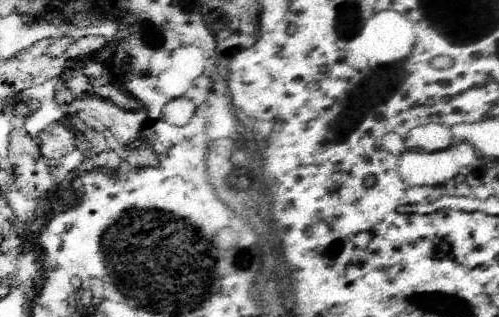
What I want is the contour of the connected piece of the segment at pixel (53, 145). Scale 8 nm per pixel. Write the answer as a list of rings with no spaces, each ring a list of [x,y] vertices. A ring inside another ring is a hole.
[[[55,122],[47,132],[39,134],[39,144],[41,144],[41,152],[43,156],[55,164],[57,158],[63,154],[63,152],[69,152],[73,148],[73,142],[77,138],[77,132],[67,128],[65,124],[61,122]]]

